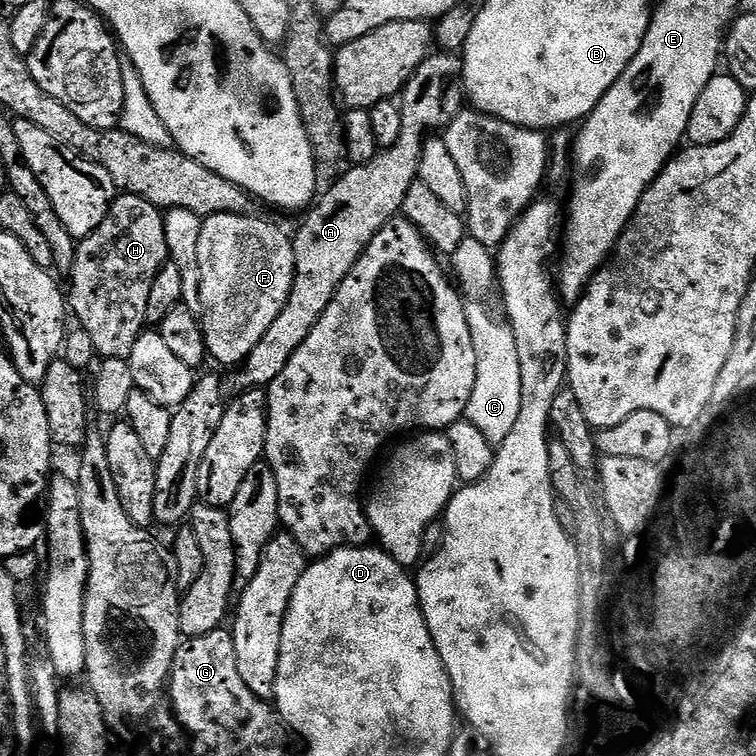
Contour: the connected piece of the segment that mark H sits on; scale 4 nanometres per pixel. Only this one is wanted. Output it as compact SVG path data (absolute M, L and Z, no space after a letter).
M125 192L117 195L106 218L102 218L102 226L98 226L94 234L83 237L76 245L76 257L70 273L70 312L71 315L72 312L76 315L76 320L80 323L81 330L88 335L97 357L127 360L134 350L134 342L138 342L140 333L145 331L148 324L146 306L150 299L150 290L154 287L154 278L158 278L158 270L169 263L164 217L165 213L146 202L146 198L138 198Z

